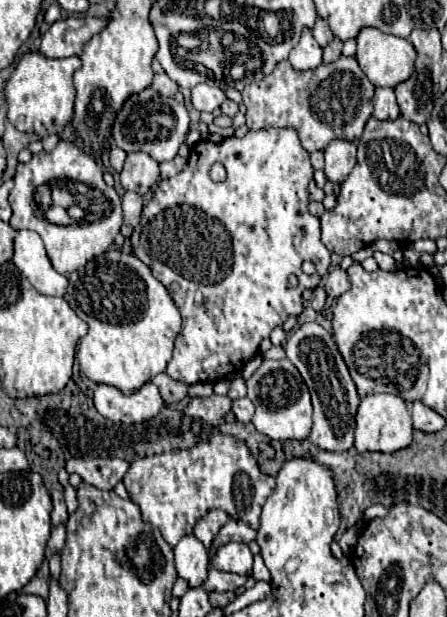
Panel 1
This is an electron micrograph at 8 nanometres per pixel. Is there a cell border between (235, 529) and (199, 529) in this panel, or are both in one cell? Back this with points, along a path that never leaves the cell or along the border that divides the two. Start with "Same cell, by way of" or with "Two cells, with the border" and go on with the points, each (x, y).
Two cells, with the border (209, 549), (212, 547), (216, 536), (218, 536), (220, 528), (231, 519)

